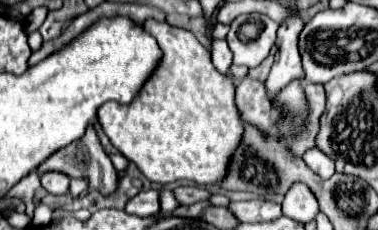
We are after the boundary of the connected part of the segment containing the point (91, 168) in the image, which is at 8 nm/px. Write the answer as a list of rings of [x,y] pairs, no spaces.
[[[89,127],[77,143],[53,153],[39,171],[61,171],[69,177],[89,177],[91,189],[97,189],[103,195],[113,193],[117,187],[117,171],[103,151],[93,127]]]

